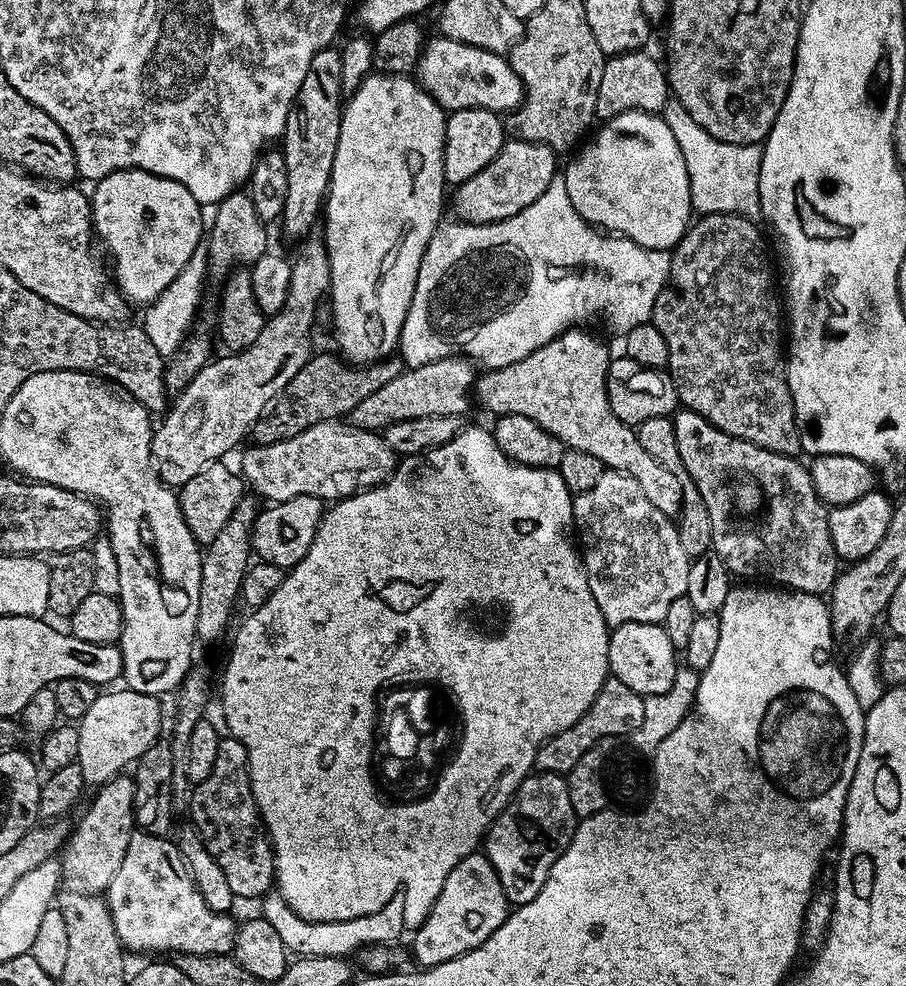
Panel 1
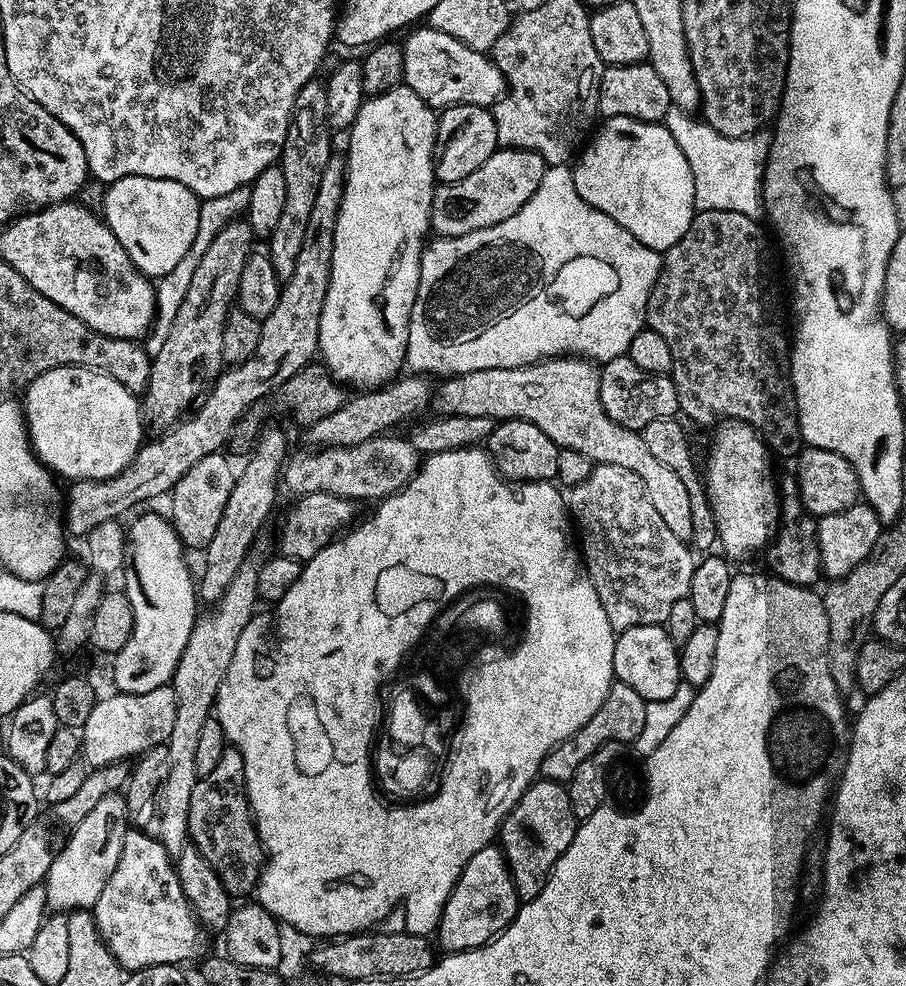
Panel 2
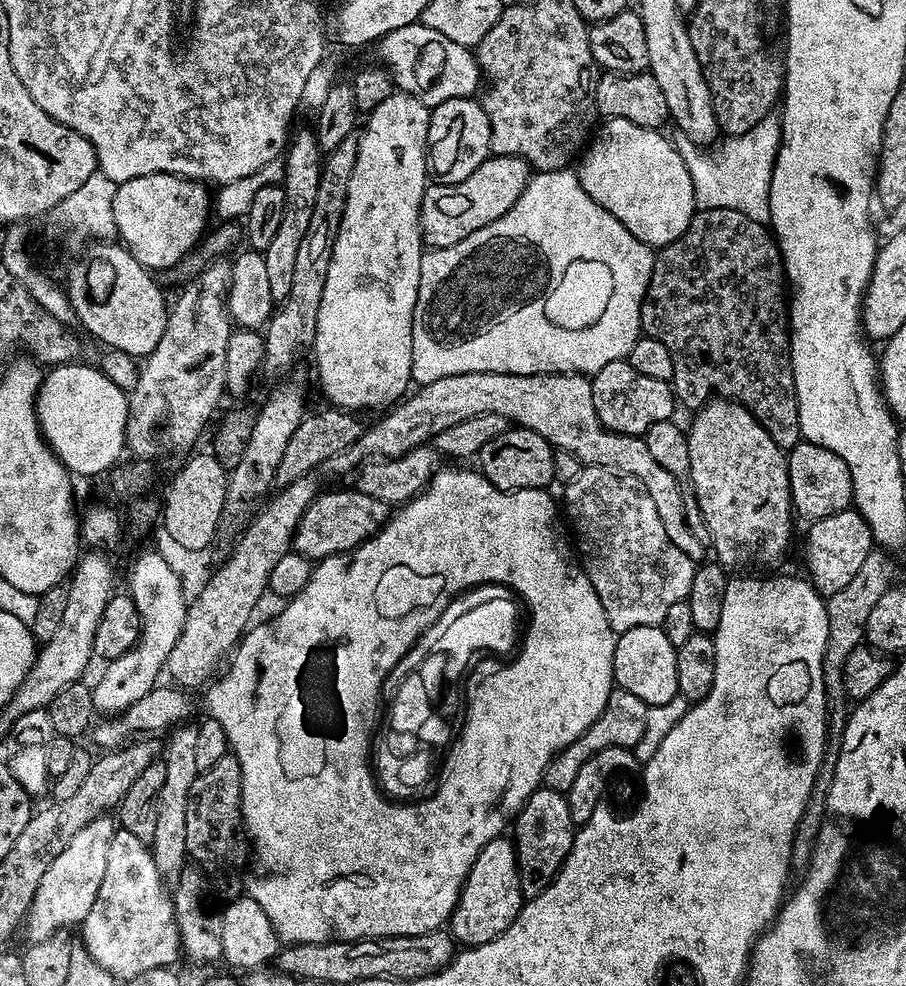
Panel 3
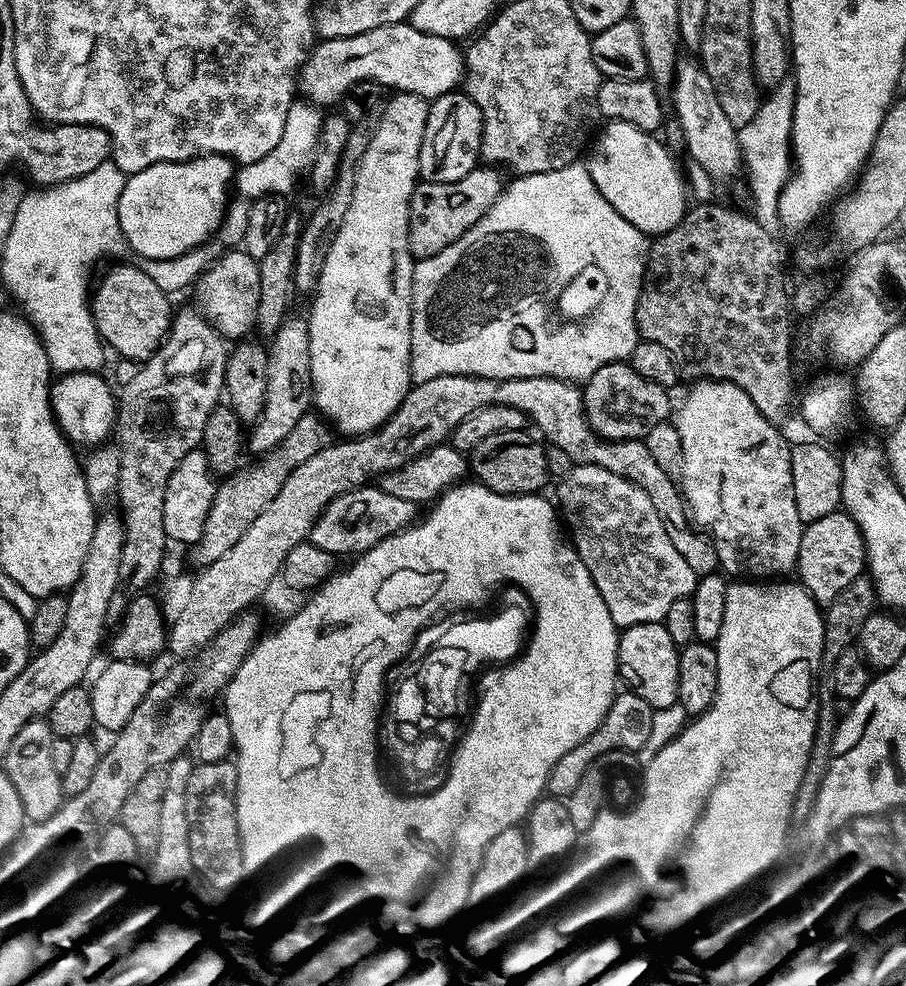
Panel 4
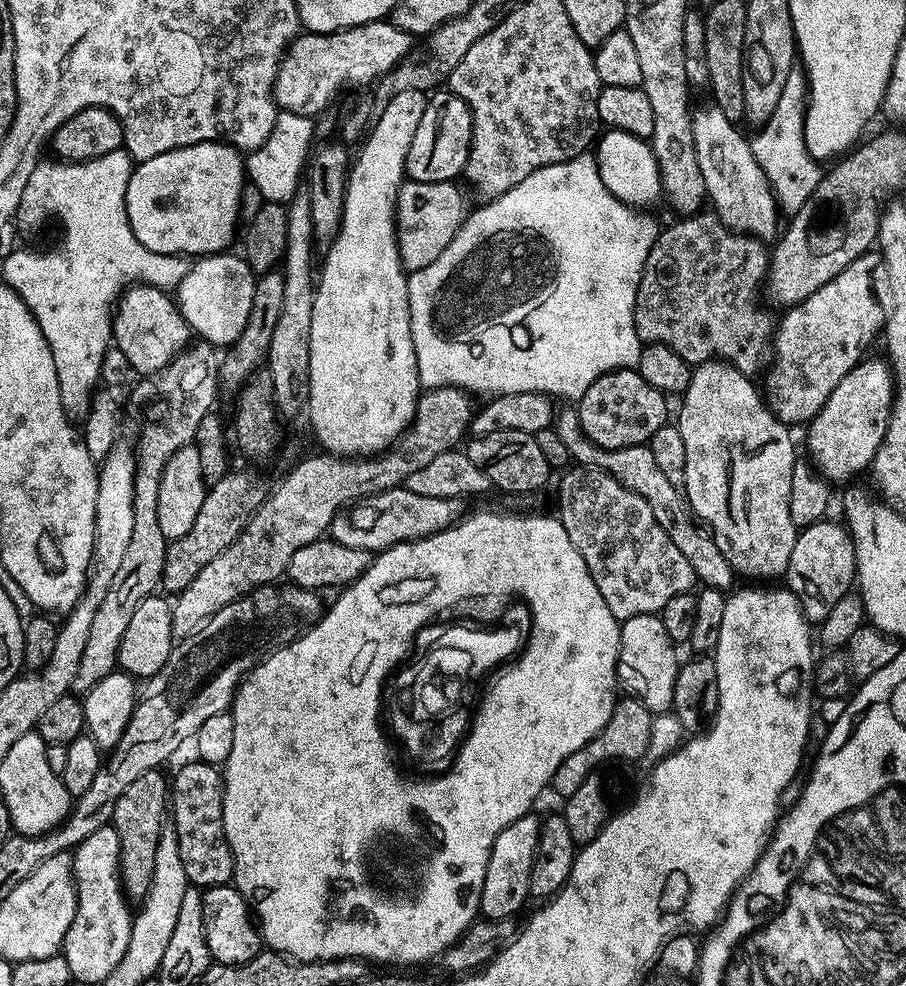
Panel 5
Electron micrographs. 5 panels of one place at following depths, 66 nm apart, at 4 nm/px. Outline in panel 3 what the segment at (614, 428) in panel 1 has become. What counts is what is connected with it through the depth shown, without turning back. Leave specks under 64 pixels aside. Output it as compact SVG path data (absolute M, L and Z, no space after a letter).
M493 372L450 374L446 378L438 378L438 382L419 385L415 390L416 393L405 395L395 407L385 411L385 416L373 428L372 425L365 427L354 446L330 461L330 468L336 472L348 472L351 468L352 471L359 469L361 464L375 456L401 456L435 441L442 430L466 418L474 418L474 414L502 414L513 425L542 434L553 449L570 450L570 454L579 458L581 465L617 468L626 470L626 474L634 474L634 478L650 490L650 498L654 498L654 507L658 510L658 518L662 518L662 526L666 526L666 534L670 534L670 542L674 542L674 546L694 562L705 559L704 544L688 525L688 504L680 489L681 477L670 474L666 466L657 462L641 437L618 434L602 426L598 410L594 408L592 381L587 375L578 372L543 372L533 376Z

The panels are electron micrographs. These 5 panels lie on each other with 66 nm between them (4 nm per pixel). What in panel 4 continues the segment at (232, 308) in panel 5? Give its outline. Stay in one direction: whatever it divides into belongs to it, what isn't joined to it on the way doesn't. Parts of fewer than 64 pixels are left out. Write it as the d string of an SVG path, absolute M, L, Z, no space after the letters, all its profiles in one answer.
M229 249L220 260L216 260L200 276L194 286L198 298L197 305L208 317L221 336L238 340L247 337L256 325L260 299L259 261L250 258L244 249Z

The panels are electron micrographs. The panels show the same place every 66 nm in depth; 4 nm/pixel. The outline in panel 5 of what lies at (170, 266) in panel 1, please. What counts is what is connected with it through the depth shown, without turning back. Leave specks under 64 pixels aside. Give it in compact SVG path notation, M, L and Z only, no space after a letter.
M219 140L182 146L166 154L158 154L158 158L139 161L133 167L126 190L126 214L130 218L134 238L138 238L146 250L154 250L154 254L199 258L209 253L223 253L236 236L236 224L240 220L240 192L245 183L245 161L241 153Z

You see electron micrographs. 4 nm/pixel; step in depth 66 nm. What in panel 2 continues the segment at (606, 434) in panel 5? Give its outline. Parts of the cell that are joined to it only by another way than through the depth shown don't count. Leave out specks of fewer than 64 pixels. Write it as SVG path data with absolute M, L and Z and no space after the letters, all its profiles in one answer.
M627 354L603 361L600 368L600 389L602 390L602 406L606 406L606 414L618 422L618 426L626 426L630 430L643 433L654 418L675 417L678 409L676 406L676 391L671 375L655 376L642 366L634 366L634 362Z

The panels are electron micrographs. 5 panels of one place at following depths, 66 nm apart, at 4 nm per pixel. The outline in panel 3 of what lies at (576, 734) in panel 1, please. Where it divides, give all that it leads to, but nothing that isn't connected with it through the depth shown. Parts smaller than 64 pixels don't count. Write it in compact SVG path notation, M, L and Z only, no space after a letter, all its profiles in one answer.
M619 686L613 687L602 714L598 714L598 718L594 718L590 730L586 730L570 746L563 748L544 767L543 787L567 794L570 785L574 783L574 778L578 775L578 770L582 770L584 763L590 762L590 758L594 758L594 754L607 748L635 749L638 738L642 738L642 733L646 730L646 714L649 707L650 705L646 702L642 702L642 698L630 694L630 690Z

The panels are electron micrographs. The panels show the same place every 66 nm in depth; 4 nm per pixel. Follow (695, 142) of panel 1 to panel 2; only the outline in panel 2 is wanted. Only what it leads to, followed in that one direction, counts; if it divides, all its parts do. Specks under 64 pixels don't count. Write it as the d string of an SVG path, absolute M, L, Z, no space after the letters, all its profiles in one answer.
M673 107L665 114L662 123L666 130L670 130L670 138L678 142L678 150L686 154L686 162L690 162L697 212L734 210L755 221L765 215L764 167L768 165L768 151L772 149L772 138L767 131L730 138L718 134L703 119Z

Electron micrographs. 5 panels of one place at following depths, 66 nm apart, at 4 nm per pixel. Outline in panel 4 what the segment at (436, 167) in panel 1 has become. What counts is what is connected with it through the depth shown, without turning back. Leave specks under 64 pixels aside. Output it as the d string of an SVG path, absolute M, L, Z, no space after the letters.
M396 92L393 97L393 100L389 99L386 103L382 120L370 138L370 146L366 146L366 154L362 154L362 162L358 166L354 182L354 199L351 200L350 210L346 210L346 218L326 254L326 263L322 265L322 274L316 283L315 293L311 297L311 300L313 299L312 313L307 313L306 316L310 330L310 374L312 375L314 404L319 415L323 416L335 431L337 428L341 432L339 435L344 438L364 436L368 432L374 432L380 428L400 409L408 389L414 383L408 359L412 357L412 279L416 266L410 250L408 227L410 226L412 195L420 180L420 143L422 142L422 134L426 130L429 101L409 92Z

